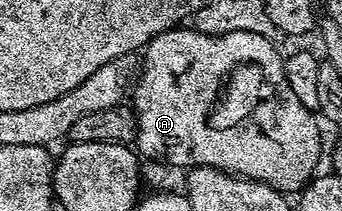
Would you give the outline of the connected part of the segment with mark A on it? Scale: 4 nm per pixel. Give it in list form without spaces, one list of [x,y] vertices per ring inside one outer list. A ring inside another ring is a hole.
[[[178,26],[169,28],[163,34],[159,34],[150,40],[143,49],[143,55],[139,60],[139,71],[135,77],[135,83],[131,88],[131,107],[137,115],[137,134],[135,148],[146,161],[162,160],[173,168],[188,170],[190,168],[217,168],[221,172],[228,172],[238,178],[258,180],[264,184],[270,184],[282,194],[296,193],[305,187],[313,179],[318,171],[317,159],[321,156],[321,128],[317,125],[318,117],[291,91],[285,73],[285,61],[282,53],[277,53],[278,45],[272,40],[263,38],[263,34],[251,34],[247,30],[235,30],[227,34],[212,36],[203,34],[192,26]]]

